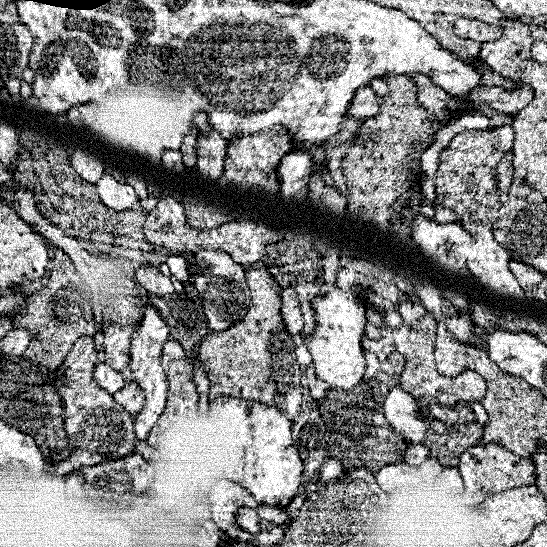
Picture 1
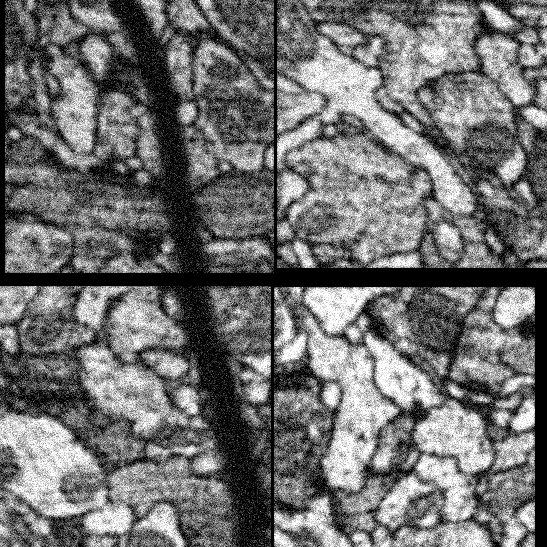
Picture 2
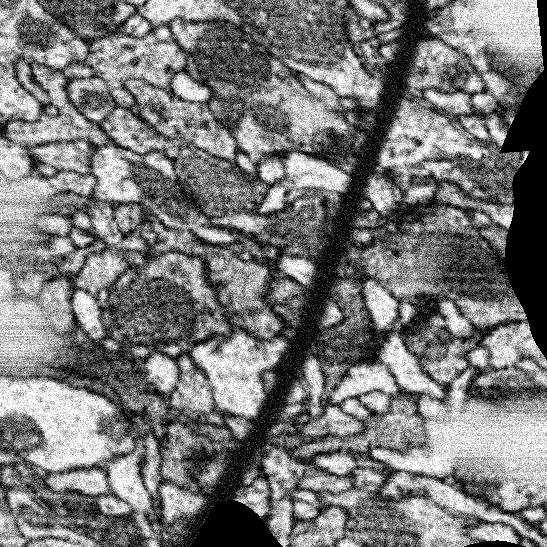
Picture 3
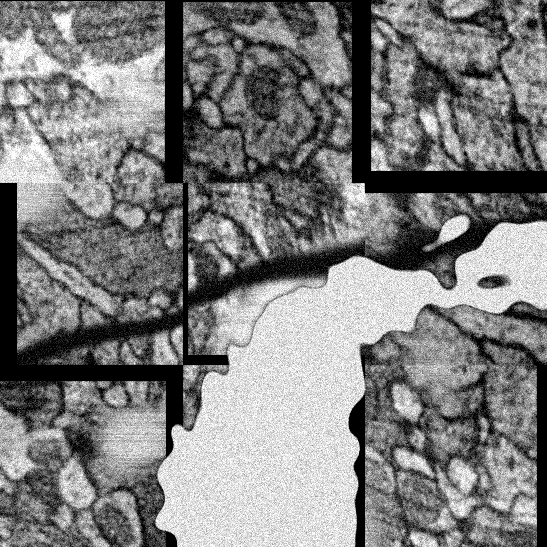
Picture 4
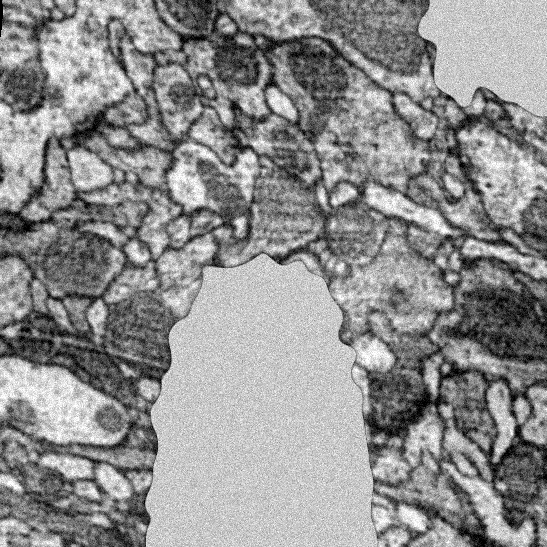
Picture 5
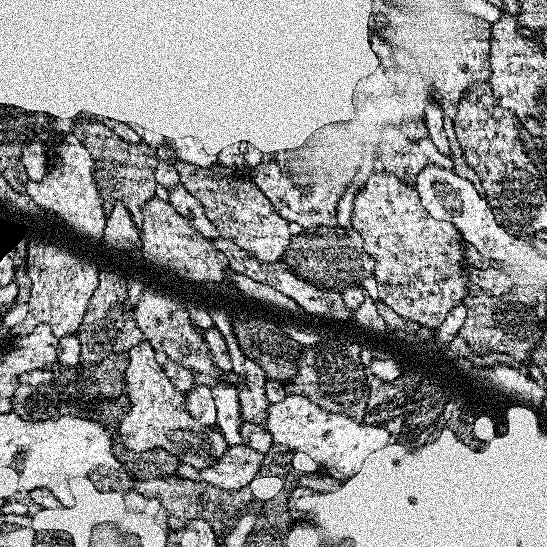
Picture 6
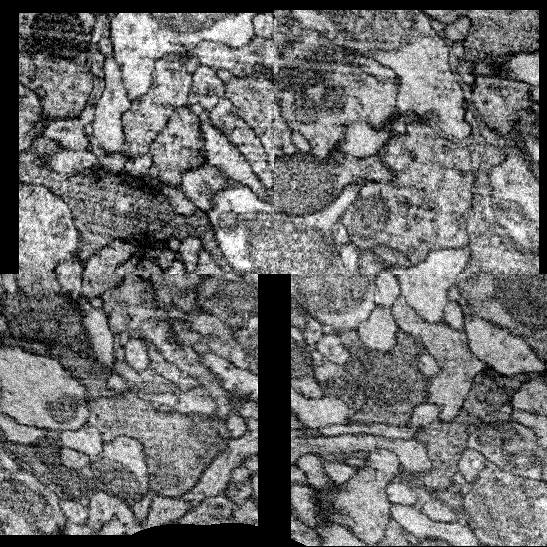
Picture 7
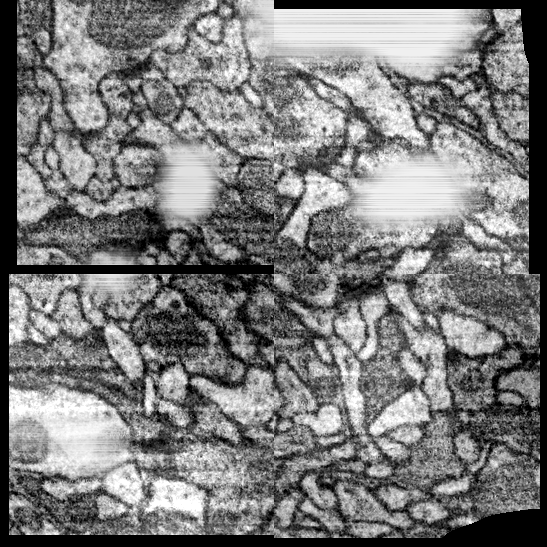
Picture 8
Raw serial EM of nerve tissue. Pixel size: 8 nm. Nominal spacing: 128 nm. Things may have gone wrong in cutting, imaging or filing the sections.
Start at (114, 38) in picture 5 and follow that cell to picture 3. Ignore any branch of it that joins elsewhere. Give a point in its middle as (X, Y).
(25, 76)

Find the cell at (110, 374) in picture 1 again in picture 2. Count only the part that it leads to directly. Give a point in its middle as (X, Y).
(173, 365)

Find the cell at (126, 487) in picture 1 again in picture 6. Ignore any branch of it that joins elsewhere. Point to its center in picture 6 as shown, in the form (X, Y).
(239, 469)

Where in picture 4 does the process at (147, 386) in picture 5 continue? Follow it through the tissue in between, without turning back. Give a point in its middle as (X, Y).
(116, 395)

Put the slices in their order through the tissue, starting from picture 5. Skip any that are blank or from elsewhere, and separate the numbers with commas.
5, 3, 8, 7, 2, 6, 4, 1

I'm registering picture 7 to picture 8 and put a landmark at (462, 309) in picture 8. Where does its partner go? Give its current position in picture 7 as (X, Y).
(502, 332)

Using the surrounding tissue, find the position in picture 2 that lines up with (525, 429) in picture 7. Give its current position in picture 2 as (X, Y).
(437, 471)

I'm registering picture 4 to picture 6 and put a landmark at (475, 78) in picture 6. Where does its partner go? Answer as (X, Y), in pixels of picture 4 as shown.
(487, 75)

